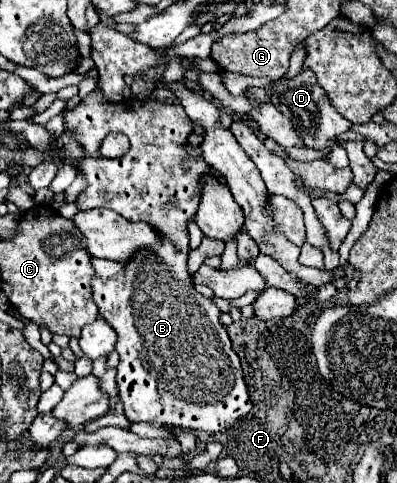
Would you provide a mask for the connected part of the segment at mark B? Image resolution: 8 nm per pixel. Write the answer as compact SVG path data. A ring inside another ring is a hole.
M94 89L80 105L76 105L74 109L64 109L64 131L70 131L74 135L74 139L82 145L84 149L84 157L78 163L78 171L82 171L82 175L86 177L86 187L80 191L76 205L80 211L88 211L88 209L96 209L96 207L106 207L116 211L118 215L122 215L124 219L130 221L144 221L150 223L154 227L158 227L164 235L162 235L162 243L158 243L158 247L150 247L150 251L140 251L138 255L134 255L134 259L128 259L124 265L124 271L112 277L102 279L100 275L94 275L92 279L92 291L94 291L94 301L98 305L100 315L112 325L112 329L118 333L118 341L116 341L116 351L120 353L120 363L118 363L118 375L116 375L116 383L118 383L118 391L122 397L122 405L124 405L124 415L128 417L128 421L144 421L144 423L152 423L152 425L164 425L164 427L174 427L174 429L202 429L208 433L214 431L222 431L226 427L230 427L236 419L244 417L250 409L252 403L248 399L248 389L242 377L242 367L240 367L240 359L238 355L232 351L232 343L230 337L224 329L224 325L220 323L220 309L214 305L212 299L206 299L204 295L200 295L194 289L192 277L188 273L188 253L190 253L190 245L188 245L188 223L194 219L198 203L200 203L200 193L202 193L202 183L206 175L218 175L208 163L202 163L202 153L198 149L186 149L188 145L188 135L192 133L192 123L186 119L186 113L182 111L182 105L174 105L168 101L126 101L126 103L110 103L108 99L102 99L102 95L98 95L98 89ZM108 133L124 133L130 139L130 151L122 157L116 159L106 159L100 155L100 145L104 141L104 137Z

